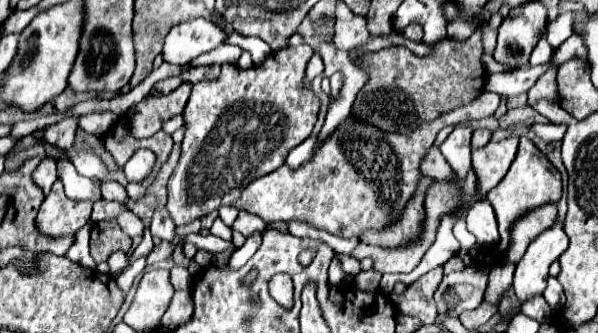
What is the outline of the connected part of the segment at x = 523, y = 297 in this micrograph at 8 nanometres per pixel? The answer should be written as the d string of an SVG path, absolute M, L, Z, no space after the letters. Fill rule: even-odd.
M555 223L549 231L543 231L531 241L525 257L517 263L513 277L513 289L519 305L535 295L543 295L549 279L549 267L567 249L567 241L569 239L561 223Z

